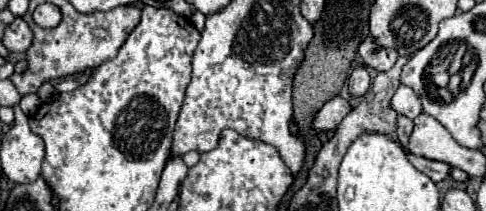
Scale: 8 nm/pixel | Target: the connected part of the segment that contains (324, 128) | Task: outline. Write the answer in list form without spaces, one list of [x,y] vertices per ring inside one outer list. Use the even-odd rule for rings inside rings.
[[[334,96],[330,98],[330,102],[326,102],[326,106],[322,106],[322,110],[318,110],[318,118],[314,118],[314,130],[318,130],[318,134],[336,130],[338,124],[342,122],[342,118],[352,110],[352,106],[348,104],[348,100]]]

